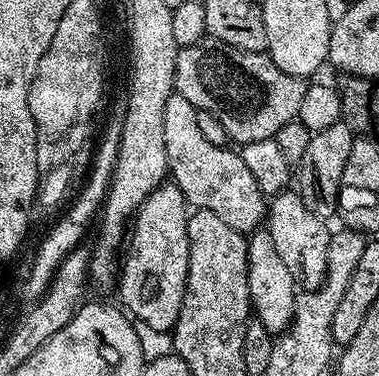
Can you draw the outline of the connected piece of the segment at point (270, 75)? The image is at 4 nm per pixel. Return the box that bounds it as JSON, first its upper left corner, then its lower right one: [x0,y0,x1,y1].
[175,37,304,145]

